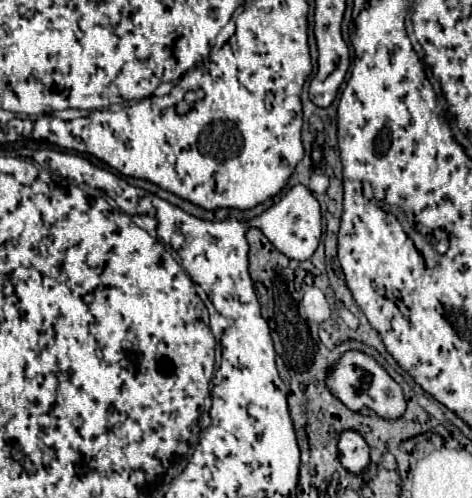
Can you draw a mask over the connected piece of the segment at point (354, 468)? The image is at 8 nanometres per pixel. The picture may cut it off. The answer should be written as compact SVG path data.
M347 430L339 438L339 460L351 474L361 474L369 466L369 446L361 434Z

